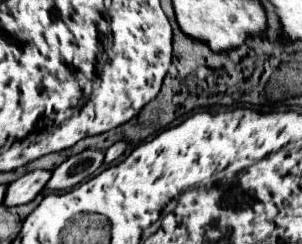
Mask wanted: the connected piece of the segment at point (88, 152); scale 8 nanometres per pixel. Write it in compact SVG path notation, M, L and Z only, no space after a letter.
M85 149L73 157L69 157L65 163L61 163L53 177L47 183L47 189L53 191L67 191L79 183L83 183L87 177L91 177L103 163L105 151L101 149Z

